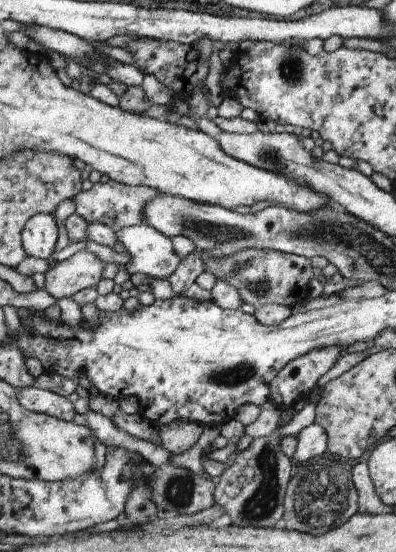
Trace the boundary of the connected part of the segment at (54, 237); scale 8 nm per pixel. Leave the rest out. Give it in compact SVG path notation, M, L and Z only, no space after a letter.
M36 214L23 227L23 248L33 258L49 258L58 241L57 220L52 214Z

